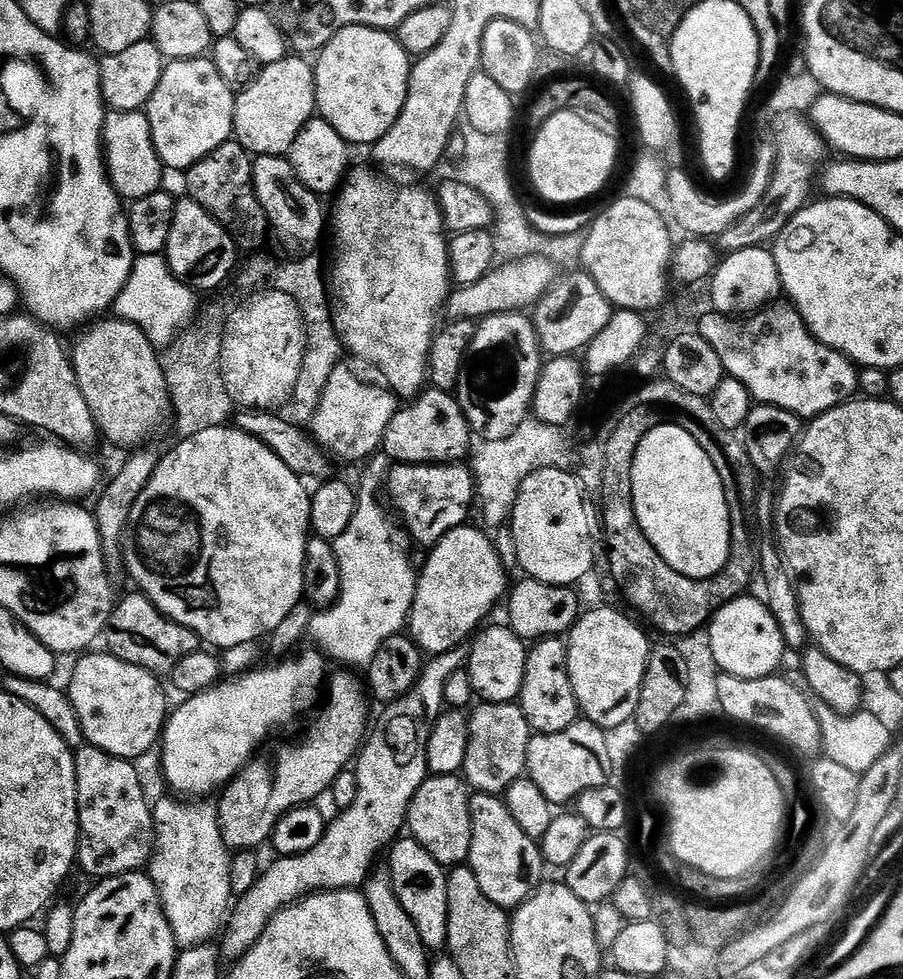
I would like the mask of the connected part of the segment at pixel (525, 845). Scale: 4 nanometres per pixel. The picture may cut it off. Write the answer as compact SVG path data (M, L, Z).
M473 795L470 802L470 814L472 815L472 837L467 863L471 867L474 878L478 878L478 886L482 886L482 894L486 894L490 902L494 902L505 910L515 910L540 887L545 879L544 853L540 851L537 841L522 834L522 826L514 822L514 814L510 814L507 803L499 795Z

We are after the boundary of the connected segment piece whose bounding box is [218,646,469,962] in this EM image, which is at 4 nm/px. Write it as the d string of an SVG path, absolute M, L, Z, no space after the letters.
M461 646L451 648L449 652L441 652L433 655L425 663L420 672L418 682L402 698L387 705L383 709L384 717L375 721L366 743L358 753L358 759L354 764L354 771L358 778L358 798L354 798L354 806L343 809L336 821L329 823L324 830L324 836L310 850L306 850L297 856L281 856L273 859L273 864L261 871L260 877L250 886L245 896L239 897L231 909L226 920L226 927L223 929L224 941L218 944L218 952L225 961L235 962L241 960L262 938L266 926L284 908L289 908L317 892L338 892L341 890L356 890L361 887L360 883L368 876L372 863L380 851L383 853L405 831L408 818L408 807L422 782L427 780L428 771L428 743L432 726L436 723L441 712L445 711L444 687L450 682L450 674L461 671L465 667L469 649Z

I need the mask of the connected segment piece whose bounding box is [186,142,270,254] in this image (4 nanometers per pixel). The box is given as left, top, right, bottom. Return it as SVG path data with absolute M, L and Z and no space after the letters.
M235 142L218 146L205 160L200 160L192 168L187 169L187 195L198 206L205 208L217 222L232 236L237 249L244 254L256 254L270 240L266 210L262 210L262 202L258 202L256 191L252 185L253 157L244 147Z

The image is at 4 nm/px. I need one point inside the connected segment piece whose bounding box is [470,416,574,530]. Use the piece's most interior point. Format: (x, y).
(499, 469)

